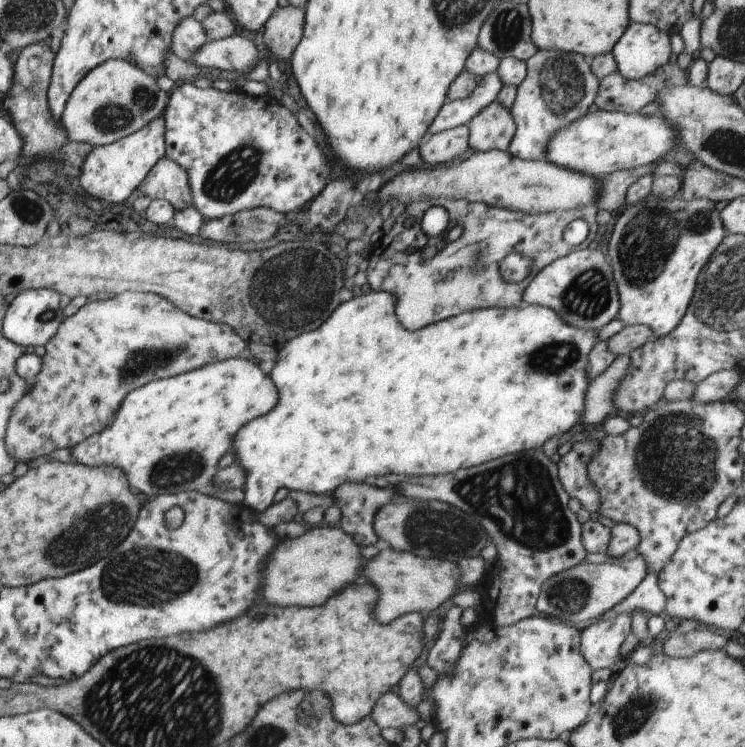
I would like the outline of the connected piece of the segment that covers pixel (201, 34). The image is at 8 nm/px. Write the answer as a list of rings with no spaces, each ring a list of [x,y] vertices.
[[[194,17],[184,18],[172,34],[172,51],[178,58],[189,61],[192,54],[208,44],[208,38],[201,22]]]

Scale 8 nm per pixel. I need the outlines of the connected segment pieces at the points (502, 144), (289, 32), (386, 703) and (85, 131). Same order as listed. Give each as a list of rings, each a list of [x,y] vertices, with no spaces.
[[[498,100],[482,108],[470,118],[470,150],[483,153],[492,149],[508,151],[516,130],[511,110],[504,108]]]
[[[290,4],[272,12],[264,24],[262,38],[275,57],[283,61],[292,56],[302,38],[304,22],[305,8]]]
[[[390,691],[376,702],[370,717],[381,729],[400,729],[408,724],[416,724],[420,720],[420,713],[417,707],[408,706],[400,696]]]
[[[112,59],[92,69],[67,102],[61,124],[70,141],[86,142],[94,147],[109,145],[143,129],[163,116],[170,93],[158,86],[155,78],[127,59]]]

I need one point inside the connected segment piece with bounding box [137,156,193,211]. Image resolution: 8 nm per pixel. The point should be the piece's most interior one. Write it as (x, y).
(168, 181)

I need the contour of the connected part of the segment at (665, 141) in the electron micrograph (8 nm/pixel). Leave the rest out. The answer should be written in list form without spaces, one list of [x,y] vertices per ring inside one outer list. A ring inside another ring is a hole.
[[[598,109],[558,130],[548,142],[546,160],[566,170],[600,178],[619,170],[658,163],[670,150],[674,150],[676,144],[676,130],[657,112],[651,116],[642,116],[636,112],[628,114]]]

